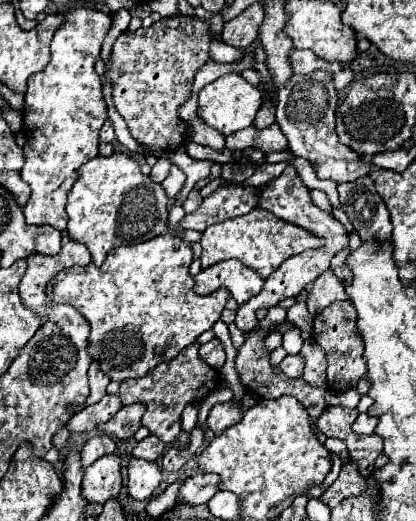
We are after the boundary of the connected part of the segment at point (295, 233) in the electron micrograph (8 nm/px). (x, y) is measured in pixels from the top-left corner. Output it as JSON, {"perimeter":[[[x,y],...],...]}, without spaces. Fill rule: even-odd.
{"perimeter":[[[254,208],[250,214],[246,214],[242,218],[226,220],[222,224],[214,224],[214,226],[206,228],[202,232],[200,244],[202,244],[202,256],[200,256],[202,268],[210,268],[222,260],[236,258],[242,264],[256,270],[262,278],[268,278],[274,270],[278,270],[278,266],[286,258],[300,254],[304,250],[310,250],[310,248],[320,248],[322,240],[312,236],[310,232],[302,230],[296,224],[276,218],[274,214],[270,214],[264,208]]]}

